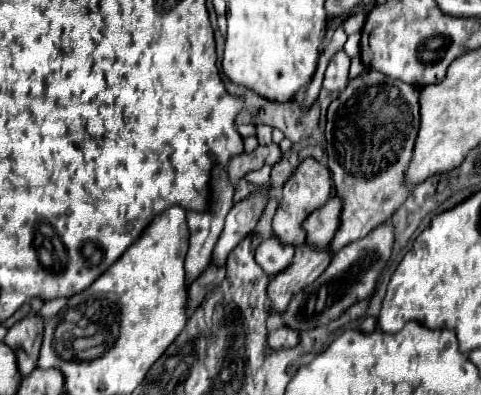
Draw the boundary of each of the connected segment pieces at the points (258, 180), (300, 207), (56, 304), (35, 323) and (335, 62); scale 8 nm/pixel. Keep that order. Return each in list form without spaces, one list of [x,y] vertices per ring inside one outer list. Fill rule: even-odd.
[[[262,166],[260,170],[254,170],[254,172],[248,172],[246,176],[244,176],[244,180],[248,180],[248,182],[252,182],[252,184],[268,184],[268,180],[270,180],[270,166]]]
[[[306,158],[300,162],[300,166],[294,170],[294,174],[288,178],[288,182],[284,184],[282,190],[282,206],[276,210],[274,214],[274,222],[272,222],[272,230],[276,234],[276,238],[284,244],[292,244],[292,246],[302,246],[304,244],[304,232],[302,232],[302,220],[314,212],[316,208],[324,206],[332,196],[332,174],[328,170],[328,166],[320,164],[316,158]]]
[[[52,298],[52,300],[48,300],[48,302],[44,304],[44,308],[40,310],[40,314],[42,314],[44,318],[50,318],[50,316],[58,314],[58,312],[66,306],[66,302],[68,302],[68,298]]]
[[[26,314],[18,320],[6,334],[4,342],[16,352],[20,374],[26,376],[34,368],[38,368],[38,354],[42,346],[42,330],[44,318],[40,314]]]
[[[340,50],[330,58],[330,64],[324,74],[324,88],[330,92],[342,92],[348,82],[348,68],[350,68],[350,56]]]

